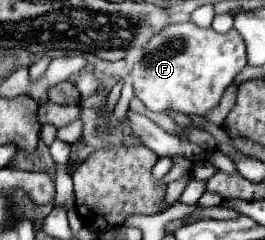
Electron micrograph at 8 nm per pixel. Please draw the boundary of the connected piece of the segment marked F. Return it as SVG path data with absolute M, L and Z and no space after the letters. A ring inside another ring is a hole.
M176 23L162 29L162 33L154 35L152 41L146 45L146 55L140 63L132 69L132 83L136 97L150 109L150 111L182 111L182 113L196 113L208 115L220 101L224 89L236 79L236 75L248 65L246 61L246 43L238 31L228 31L224 35L216 33L214 29L200 29L188 23Z

